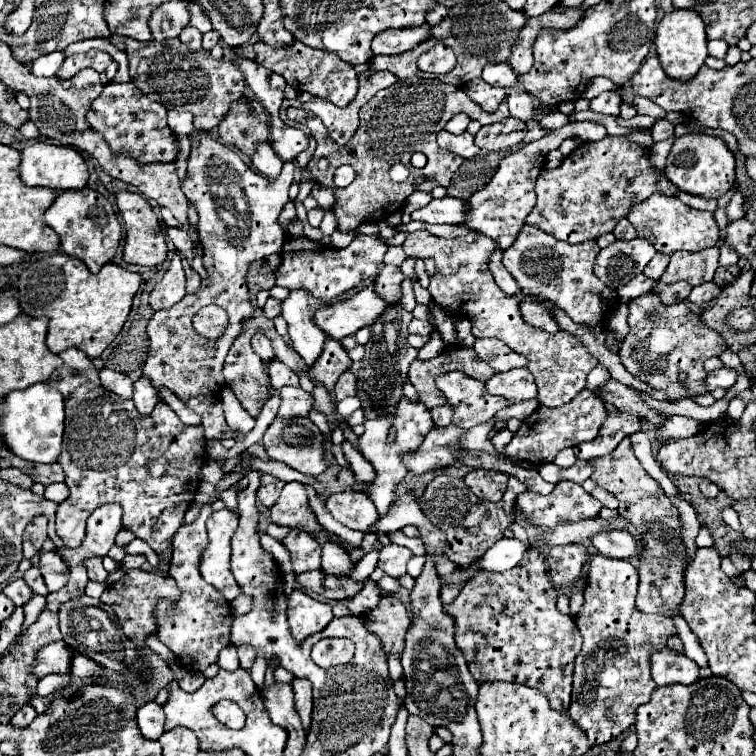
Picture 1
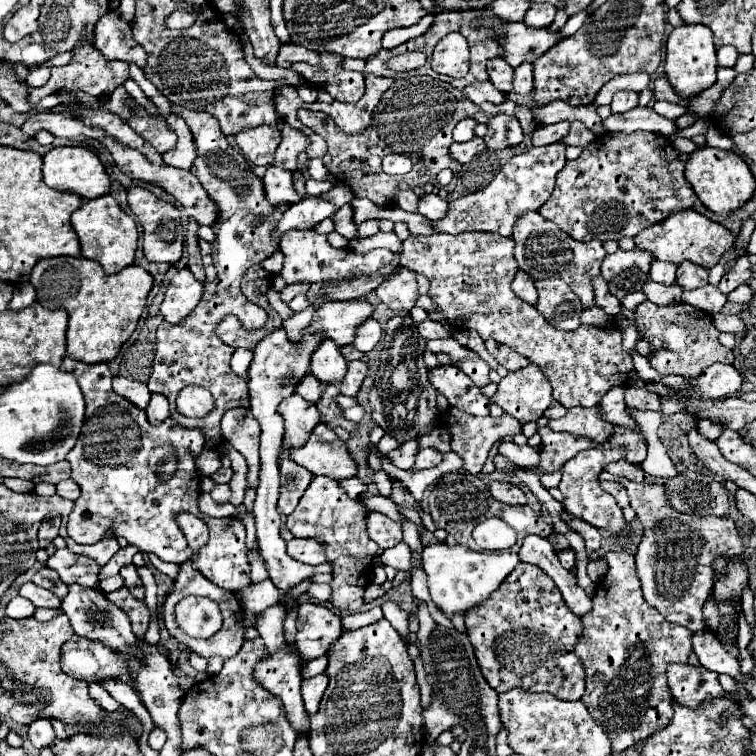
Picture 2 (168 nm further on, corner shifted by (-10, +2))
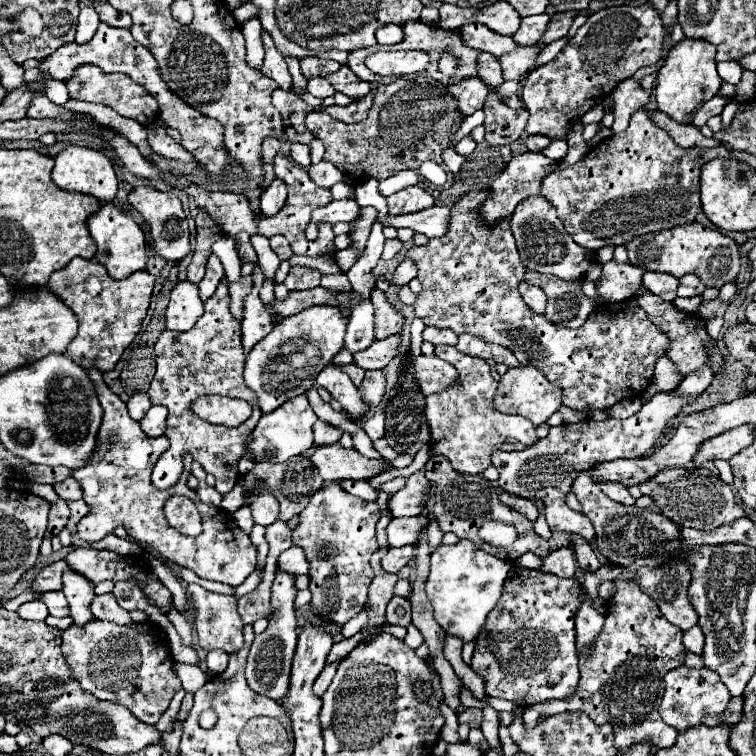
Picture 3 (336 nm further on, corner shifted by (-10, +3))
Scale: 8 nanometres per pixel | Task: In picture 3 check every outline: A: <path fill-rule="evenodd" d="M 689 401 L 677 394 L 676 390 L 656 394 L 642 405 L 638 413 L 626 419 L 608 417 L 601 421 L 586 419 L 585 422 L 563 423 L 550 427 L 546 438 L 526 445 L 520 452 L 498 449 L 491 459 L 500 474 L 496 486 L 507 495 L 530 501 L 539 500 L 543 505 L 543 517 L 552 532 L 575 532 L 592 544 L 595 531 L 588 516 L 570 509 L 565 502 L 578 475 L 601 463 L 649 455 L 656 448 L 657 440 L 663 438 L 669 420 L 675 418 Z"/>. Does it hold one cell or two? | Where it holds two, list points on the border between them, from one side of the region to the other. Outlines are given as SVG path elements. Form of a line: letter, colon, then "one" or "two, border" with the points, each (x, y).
A: one

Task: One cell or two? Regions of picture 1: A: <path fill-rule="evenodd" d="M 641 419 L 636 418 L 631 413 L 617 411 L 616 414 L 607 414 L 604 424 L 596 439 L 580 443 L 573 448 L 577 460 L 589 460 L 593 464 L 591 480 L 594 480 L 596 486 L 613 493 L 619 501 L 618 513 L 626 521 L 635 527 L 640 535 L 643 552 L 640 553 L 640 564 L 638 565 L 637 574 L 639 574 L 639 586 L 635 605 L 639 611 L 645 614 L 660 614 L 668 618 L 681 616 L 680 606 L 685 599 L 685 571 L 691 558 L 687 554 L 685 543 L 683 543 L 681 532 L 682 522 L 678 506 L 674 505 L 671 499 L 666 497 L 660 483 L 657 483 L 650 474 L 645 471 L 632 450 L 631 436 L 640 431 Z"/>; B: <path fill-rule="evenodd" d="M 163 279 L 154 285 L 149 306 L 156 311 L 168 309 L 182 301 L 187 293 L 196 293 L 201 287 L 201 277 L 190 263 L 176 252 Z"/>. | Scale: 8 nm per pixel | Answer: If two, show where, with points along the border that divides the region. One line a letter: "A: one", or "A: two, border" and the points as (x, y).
A: two, border (630, 437), (625, 437), (609, 453), (594, 457), (590, 461)
B: two, border (181, 256), (180, 261), (184, 271), (185, 290), (187, 292)

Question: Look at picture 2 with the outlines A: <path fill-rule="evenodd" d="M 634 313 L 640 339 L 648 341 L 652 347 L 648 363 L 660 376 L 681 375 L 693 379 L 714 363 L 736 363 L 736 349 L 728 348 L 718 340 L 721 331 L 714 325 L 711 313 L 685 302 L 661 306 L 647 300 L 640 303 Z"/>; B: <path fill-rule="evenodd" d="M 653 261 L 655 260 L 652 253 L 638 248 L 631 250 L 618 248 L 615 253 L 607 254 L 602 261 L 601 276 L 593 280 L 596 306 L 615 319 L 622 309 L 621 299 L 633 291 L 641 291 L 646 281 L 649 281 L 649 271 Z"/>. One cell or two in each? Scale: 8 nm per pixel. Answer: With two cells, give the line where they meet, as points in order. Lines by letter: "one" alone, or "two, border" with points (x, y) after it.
A: one
B: two, border (600, 276), (606, 281), (607, 288), (620, 300)

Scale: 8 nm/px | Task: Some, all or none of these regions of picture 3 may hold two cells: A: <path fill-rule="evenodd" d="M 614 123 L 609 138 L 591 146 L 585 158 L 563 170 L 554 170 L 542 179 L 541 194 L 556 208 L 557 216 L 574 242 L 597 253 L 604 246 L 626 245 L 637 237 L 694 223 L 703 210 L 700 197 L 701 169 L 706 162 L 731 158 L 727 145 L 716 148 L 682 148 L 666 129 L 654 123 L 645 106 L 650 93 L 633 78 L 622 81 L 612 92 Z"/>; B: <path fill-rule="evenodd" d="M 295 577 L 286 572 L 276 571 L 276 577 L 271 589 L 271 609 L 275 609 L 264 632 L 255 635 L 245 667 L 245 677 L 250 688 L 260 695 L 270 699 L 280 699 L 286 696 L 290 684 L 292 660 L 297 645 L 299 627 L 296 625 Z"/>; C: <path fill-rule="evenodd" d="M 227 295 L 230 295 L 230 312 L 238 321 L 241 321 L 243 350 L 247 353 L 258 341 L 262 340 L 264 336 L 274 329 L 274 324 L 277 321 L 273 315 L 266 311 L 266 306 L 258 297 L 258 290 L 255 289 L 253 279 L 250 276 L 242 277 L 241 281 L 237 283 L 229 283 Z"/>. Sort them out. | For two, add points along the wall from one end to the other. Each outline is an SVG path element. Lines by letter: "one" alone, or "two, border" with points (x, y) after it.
A: two, border (644, 108), (640, 107), (630, 117), (627, 127), (613, 135)
B: one
C: two, border (254, 289), (242, 301), (241, 321)

